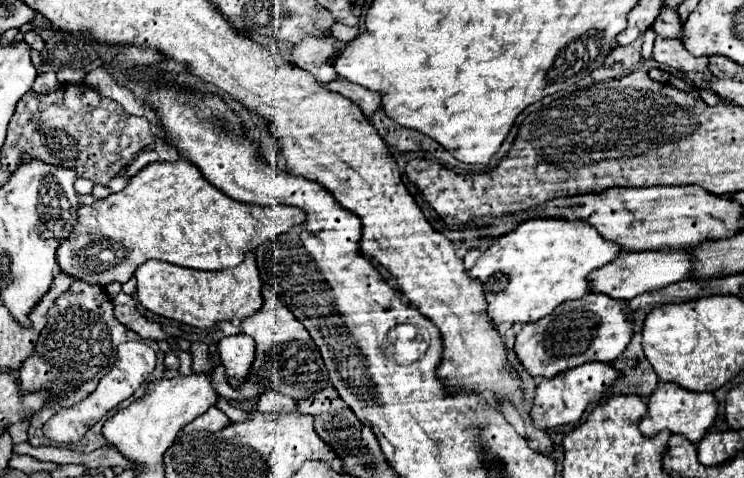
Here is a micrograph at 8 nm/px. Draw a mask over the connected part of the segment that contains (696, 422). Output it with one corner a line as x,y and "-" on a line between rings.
660,382
660,388
652,392
648,402
648,414
640,422
640,432
646,438
656,436
660,430
670,430
672,434
680,434
688,438
692,444
698,444
708,428
714,424
718,414
718,400
710,392
688,392
676,384

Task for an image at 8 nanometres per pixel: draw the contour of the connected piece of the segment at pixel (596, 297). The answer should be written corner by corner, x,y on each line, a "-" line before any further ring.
590,292
578,300
568,300
566,304
560,304
550,316
544,316
538,322
524,324
516,336
514,350
522,366
532,376
550,378
584,362
614,362
624,352
632,336
634,326
628,302

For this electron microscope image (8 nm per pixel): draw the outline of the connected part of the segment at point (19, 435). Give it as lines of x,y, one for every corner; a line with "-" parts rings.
20,422
20,424
12,424
10,428
8,428
8,432
10,432
10,436
12,436
12,440
14,442
26,442
28,440
28,422

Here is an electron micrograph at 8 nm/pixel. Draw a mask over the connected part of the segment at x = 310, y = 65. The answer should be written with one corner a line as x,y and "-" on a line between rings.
306,38
304,42
294,46
292,62
298,68
310,72
318,82
328,84
338,78
332,59
335,59
340,46
336,38

